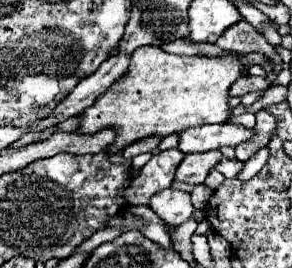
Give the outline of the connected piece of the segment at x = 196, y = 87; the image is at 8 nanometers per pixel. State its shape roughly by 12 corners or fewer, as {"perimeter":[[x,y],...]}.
{"perimeter":[[134,50],[80,134],[134,140],[222,124],[238,58]]}

